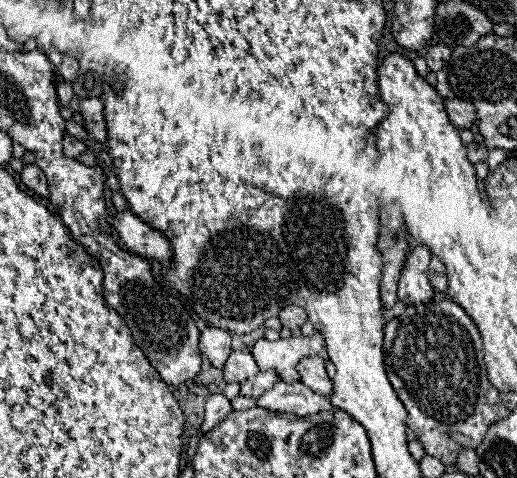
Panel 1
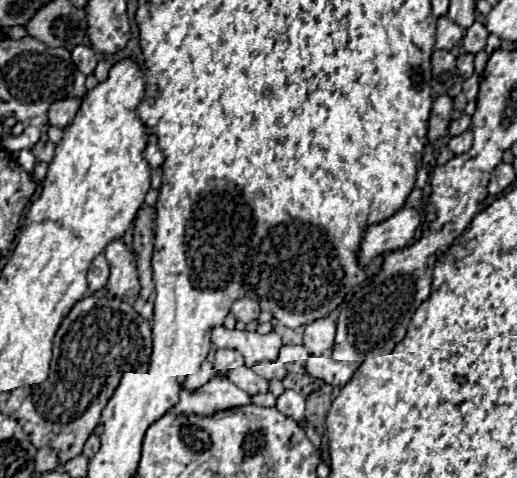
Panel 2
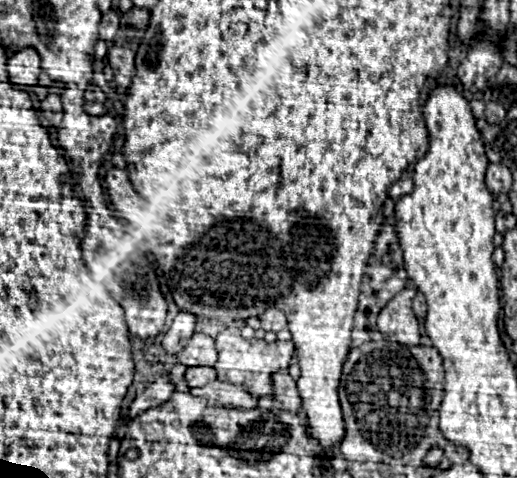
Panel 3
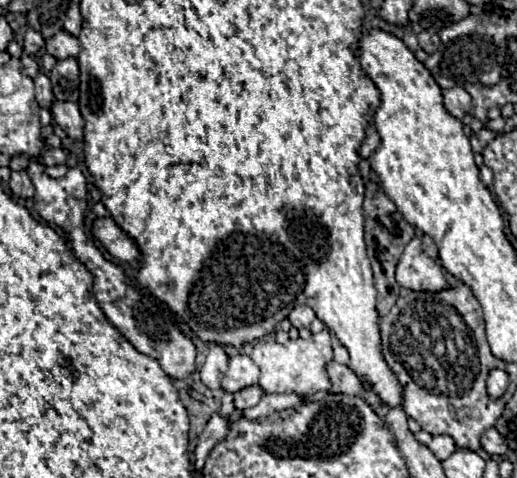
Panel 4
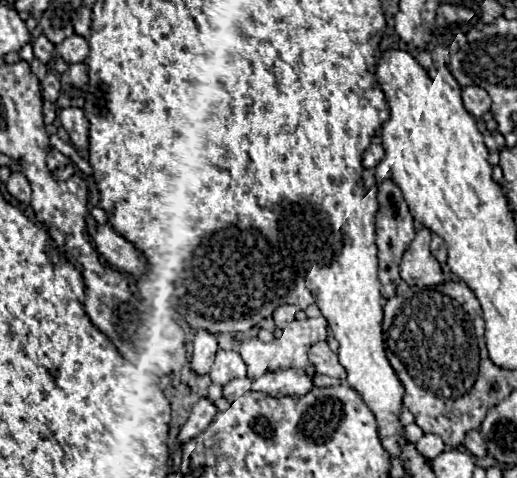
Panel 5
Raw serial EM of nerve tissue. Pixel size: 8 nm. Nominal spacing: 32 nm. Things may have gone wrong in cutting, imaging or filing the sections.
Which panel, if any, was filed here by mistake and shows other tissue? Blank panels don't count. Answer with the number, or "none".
none

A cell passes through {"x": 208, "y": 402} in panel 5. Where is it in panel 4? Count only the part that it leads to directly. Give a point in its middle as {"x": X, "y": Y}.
{"x": 217, "y": 429}

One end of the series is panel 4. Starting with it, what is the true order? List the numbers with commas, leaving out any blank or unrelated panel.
4, 3, 5, 1, 2

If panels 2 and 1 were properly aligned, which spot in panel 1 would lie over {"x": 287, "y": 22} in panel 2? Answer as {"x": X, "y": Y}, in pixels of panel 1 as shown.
{"x": 235, "y": 21}

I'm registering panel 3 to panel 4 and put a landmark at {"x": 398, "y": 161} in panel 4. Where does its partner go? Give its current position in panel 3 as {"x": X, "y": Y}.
{"x": 421, "y": 213}

